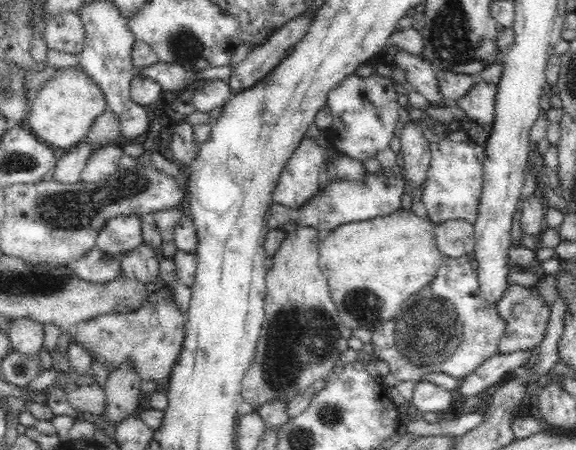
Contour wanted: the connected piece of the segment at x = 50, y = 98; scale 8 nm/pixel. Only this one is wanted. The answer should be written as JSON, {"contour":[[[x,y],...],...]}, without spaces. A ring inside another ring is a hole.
{"contour":[[[79,66],[58,70],[59,76],[45,80],[28,106],[24,124],[50,148],[68,150],[75,147],[90,132],[93,120],[106,109],[102,89]]]}

